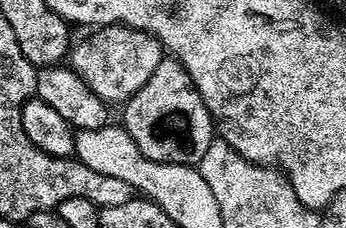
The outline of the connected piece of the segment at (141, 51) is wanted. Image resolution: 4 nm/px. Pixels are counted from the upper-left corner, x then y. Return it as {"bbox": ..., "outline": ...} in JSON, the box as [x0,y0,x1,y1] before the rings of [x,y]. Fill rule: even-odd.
{"bbox":[70,27,162,105],"outline":[[[101,27],[89,39],[73,46],[70,51],[70,66],[79,75],[97,98],[105,105],[123,105],[132,95],[150,81],[150,73],[158,69],[162,58],[162,48],[154,35],[145,31],[135,31],[132,27]]]}

